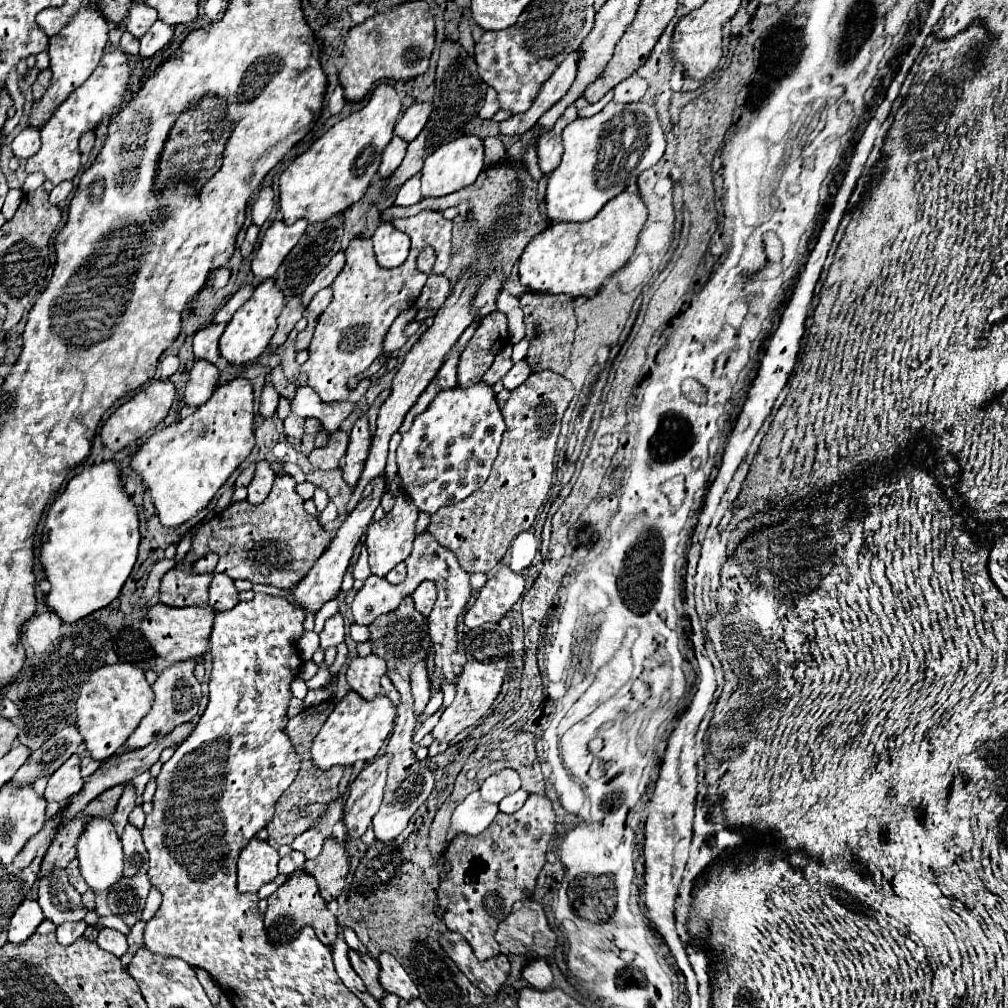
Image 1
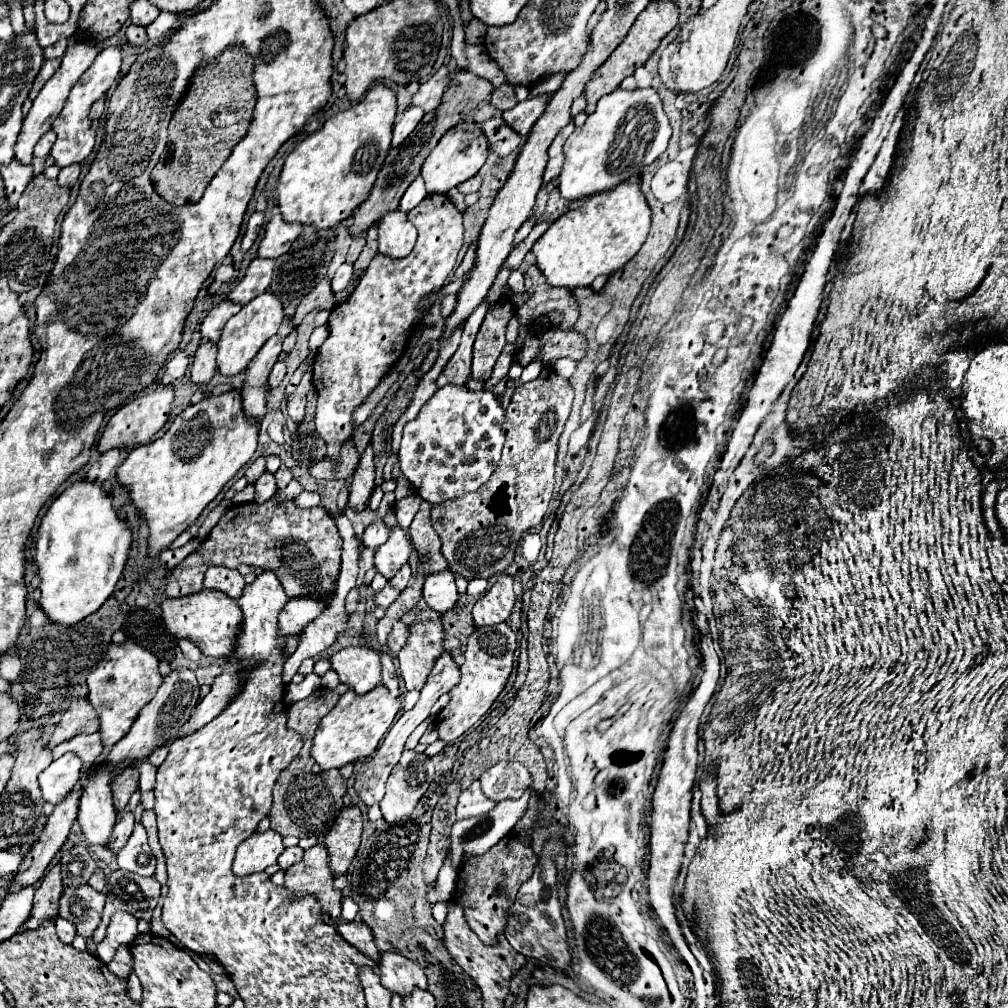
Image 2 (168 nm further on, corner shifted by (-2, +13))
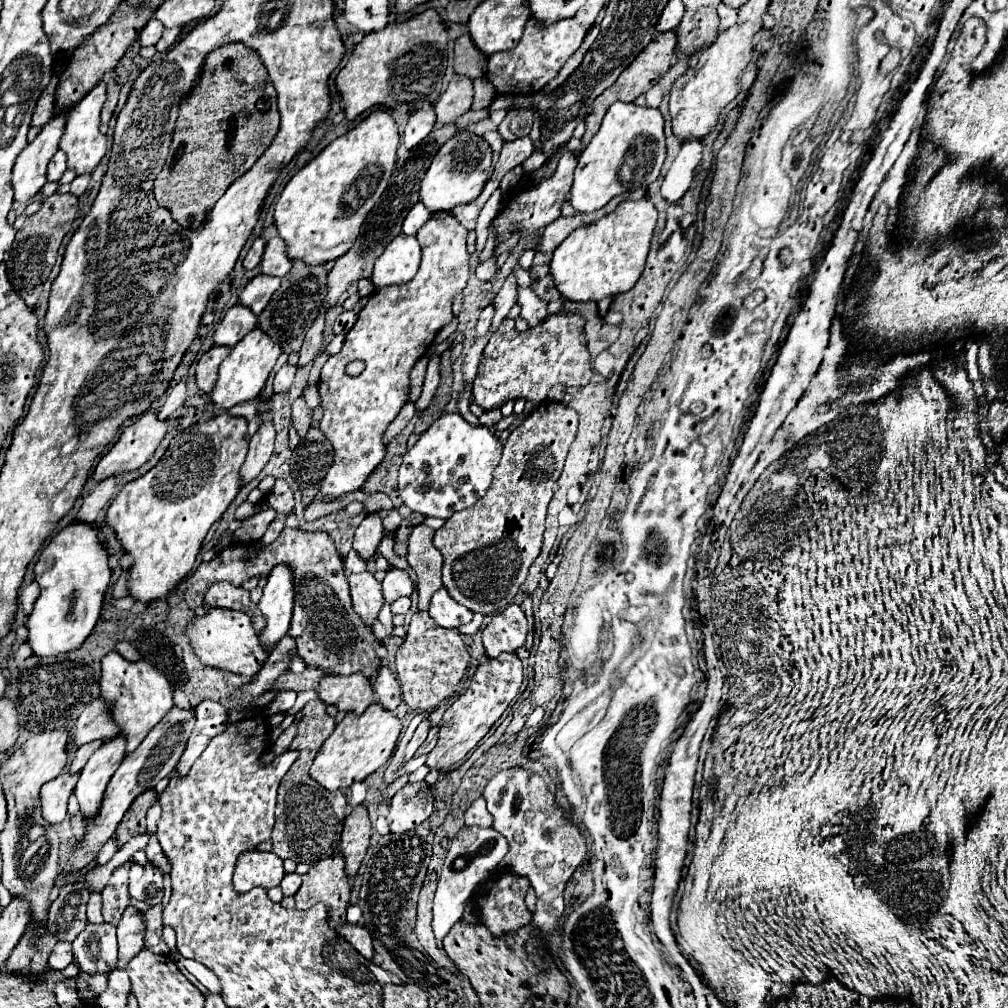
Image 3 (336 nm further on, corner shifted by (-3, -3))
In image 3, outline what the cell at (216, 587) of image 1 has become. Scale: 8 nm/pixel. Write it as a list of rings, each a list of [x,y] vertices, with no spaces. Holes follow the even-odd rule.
[[[217,582],[213,584],[205,594],[205,604],[209,608],[227,608],[227,610],[239,610],[251,616],[255,628],[265,628],[265,618],[257,604],[251,602],[249,592],[241,586],[229,584],[229,582]]]

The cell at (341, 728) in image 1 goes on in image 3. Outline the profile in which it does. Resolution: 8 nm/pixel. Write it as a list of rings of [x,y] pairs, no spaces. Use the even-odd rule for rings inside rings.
[[[379,702],[371,704],[361,716],[349,712],[317,752],[311,766],[311,778],[329,792],[349,788],[353,782],[363,782],[371,772],[379,770],[391,758],[399,734],[401,720],[393,716],[393,712],[385,710]]]

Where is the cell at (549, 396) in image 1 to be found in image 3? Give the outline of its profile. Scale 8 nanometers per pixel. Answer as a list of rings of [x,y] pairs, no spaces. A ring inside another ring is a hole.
[[[543,402],[535,412],[525,418],[519,428],[511,432],[509,440],[503,446],[503,456],[493,472],[493,482],[487,494],[467,510],[453,514],[445,522],[445,526],[437,530],[433,544],[443,556],[443,586],[455,602],[463,604],[471,612],[497,616],[501,610],[507,608],[507,604],[513,602],[515,594],[525,582],[529,566],[541,552],[547,506],[553,498],[553,486],[563,472],[569,446],[577,436],[577,424],[579,418],[571,408],[559,402]]]

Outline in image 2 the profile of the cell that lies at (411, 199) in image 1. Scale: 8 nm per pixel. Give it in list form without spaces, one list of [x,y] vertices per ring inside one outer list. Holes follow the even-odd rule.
[[[418,176],[418,178],[406,188],[406,192],[404,192],[402,200],[400,200],[400,210],[408,212],[408,210],[414,208],[416,204],[420,204],[420,200],[424,200],[426,194],[428,194],[428,192],[426,192],[426,188],[424,188],[424,180],[422,180],[422,176]]]

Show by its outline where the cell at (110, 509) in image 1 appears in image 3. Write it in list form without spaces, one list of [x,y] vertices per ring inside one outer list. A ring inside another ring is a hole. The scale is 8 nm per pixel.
[[[73,522],[67,528],[63,528],[53,540],[51,544],[47,544],[47,548],[41,552],[37,564],[35,564],[35,580],[39,584],[39,598],[33,606],[33,612],[27,618],[27,642],[31,644],[31,650],[35,656],[59,656],[71,650],[77,650],[87,636],[91,634],[93,626],[99,620],[101,614],[101,604],[103,604],[103,596],[105,590],[111,582],[111,570],[107,566],[109,556],[105,554],[105,546],[99,542],[97,536],[97,528],[89,526],[89,524],[79,524]]]

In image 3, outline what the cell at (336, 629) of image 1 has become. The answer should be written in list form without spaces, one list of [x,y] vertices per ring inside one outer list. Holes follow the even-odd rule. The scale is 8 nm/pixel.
[[[367,570],[363,574],[349,574],[349,586],[355,612],[365,618],[365,622],[373,624],[385,604],[381,596],[381,582],[377,582],[373,578],[373,572]]]

